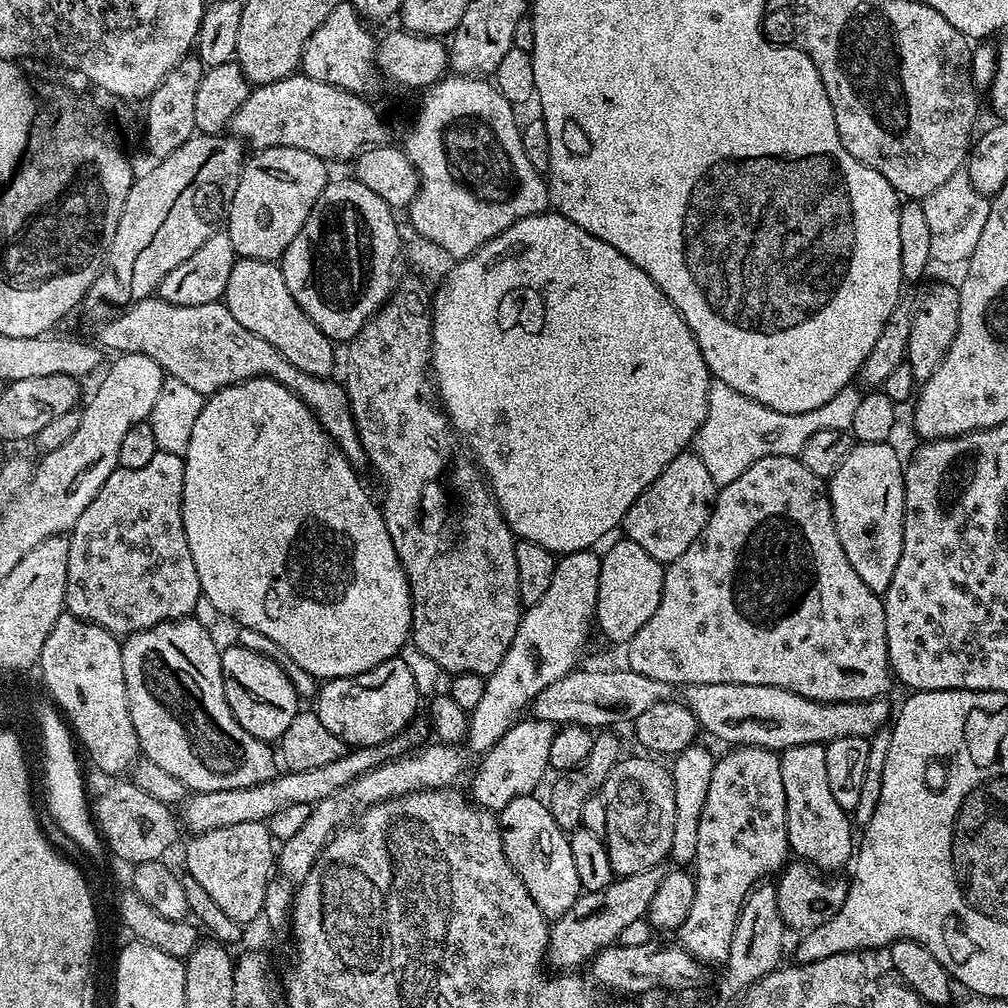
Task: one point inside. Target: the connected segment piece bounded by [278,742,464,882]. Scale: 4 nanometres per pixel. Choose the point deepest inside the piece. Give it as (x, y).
(438, 766)

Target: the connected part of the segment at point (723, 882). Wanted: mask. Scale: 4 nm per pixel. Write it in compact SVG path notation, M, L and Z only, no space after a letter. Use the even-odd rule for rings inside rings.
M736 746L723 757L717 759L714 766L714 774L710 778L710 790L706 790L706 806L702 806L702 822L698 822L698 854L694 861L694 875L696 878L696 889L694 890L694 902L690 906L690 914L686 914L686 922L678 929L678 943L683 946L690 955L695 956L697 960L705 965L719 965L728 959L730 942L734 934L736 919L740 913L740 908L744 904L744 899L748 893L761 883L773 872L779 873L784 865L789 863L790 849L788 847L788 831L786 830L786 790L782 786L782 770L780 769L780 757L771 748L750 748L747 746Z

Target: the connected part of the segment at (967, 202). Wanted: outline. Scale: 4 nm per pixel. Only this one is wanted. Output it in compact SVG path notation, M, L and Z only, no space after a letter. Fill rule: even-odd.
M964 168L955 171L933 194L926 196L922 206L930 231L931 261L946 266L967 263L978 246L983 227L986 226L990 204L991 201L977 190Z

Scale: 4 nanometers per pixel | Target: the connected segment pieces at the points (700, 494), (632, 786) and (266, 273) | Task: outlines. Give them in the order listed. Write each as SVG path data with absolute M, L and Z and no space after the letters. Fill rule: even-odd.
M685 450L682 454L678 454L678 458L674 458L674 462L666 466L666 470L662 470L662 474L658 474L658 478L654 478L654 482L650 482L650 486L646 486L646 490L642 490L642 494L638 494L634 506L626 510L622 525L623 535L629 540L638 542L638 546L642 546L642 550L646 550L650 558L667 566L690 547L690 542L694 542L698 534L702 534L702 526L710 522L710 514L716 505L717 491L718 485L714 482L714 478L710 478L706 466L702 466L702 458L698 458L695 451Z
M647 755L621 758L613 766L606 778L602 795L606 802L606 826L603 835L606 837L610 866L617 877L638 874L642 870L663 865L669 859L674 842L674 782L671 771L659 764L659 759Z
M237 259L234 270L230 270L230 282L226 282L226 290L222 303L228 307L230 314L246 326L258 338L266 338L282 358L286 358L298 370L325 378L333 375L332 367L336 364L336 352L333 341L329 340L318 326L294 302L294 294L286 286L286 278L282 274L279 263L270 260Z

